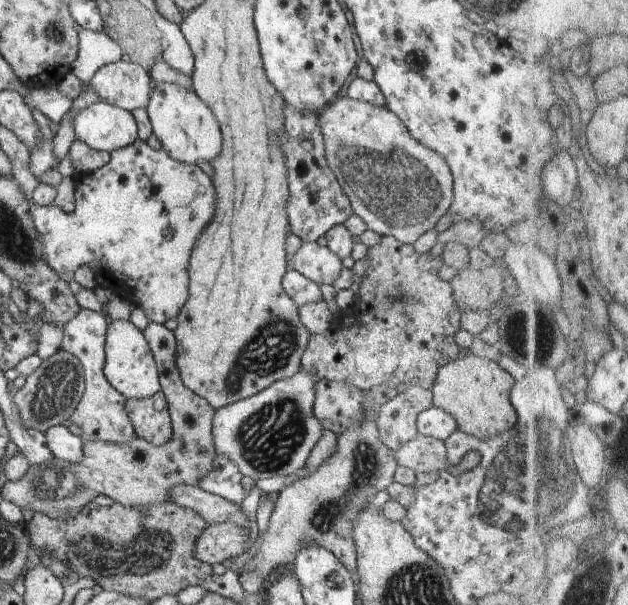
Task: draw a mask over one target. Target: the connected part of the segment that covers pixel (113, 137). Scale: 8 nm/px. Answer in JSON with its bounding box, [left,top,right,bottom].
[72,100,138,153]

